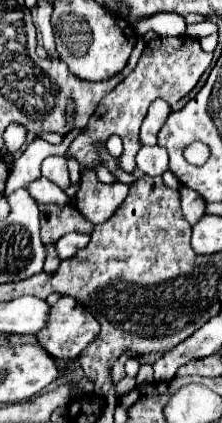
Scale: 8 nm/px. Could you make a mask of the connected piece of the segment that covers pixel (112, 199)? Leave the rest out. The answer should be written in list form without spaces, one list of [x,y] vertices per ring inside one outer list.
[[[83,169],[83,183],[75,195],[75,207],[91,221],[105,223],[128,195],[129,185],[116,182],[107,185],[101,183],[93,171]]]

